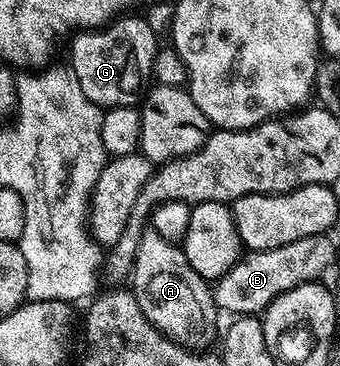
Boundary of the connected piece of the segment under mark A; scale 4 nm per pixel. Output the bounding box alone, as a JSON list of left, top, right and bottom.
[131,225,219,349]

